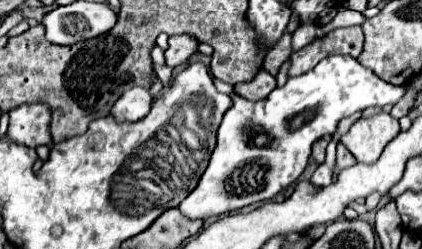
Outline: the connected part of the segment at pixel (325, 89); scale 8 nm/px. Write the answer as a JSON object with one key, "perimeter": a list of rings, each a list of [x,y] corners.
{"perimeter":[[[330,55],[322,59],[312,71],[290,77],[284,87],[276,87],[268,99],[248,101],[232,95],[232,107],[224,113],[222,125],[218,129],[218,145],[210,157],[210,165],[202,175],[196,189],[180,203],[180,211],[190,219],[208,219],[210,215],[222,215],[226,211],[242,209],[252,203],[262,203],[276,197],[282,189],[292,185],[308,165],[310,147],[324,135],[334,135],[338,121],[364,111],[366,107],[394,105],[404,95],[404,87],[390,85],[378,79],[370,69],[362,67],[350,55]]]}

